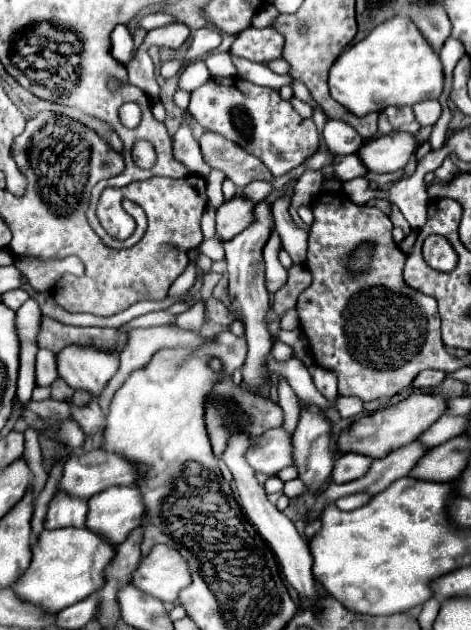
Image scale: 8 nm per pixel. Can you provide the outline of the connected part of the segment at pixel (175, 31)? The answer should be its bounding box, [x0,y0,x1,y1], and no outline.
[145,22,189,48]

